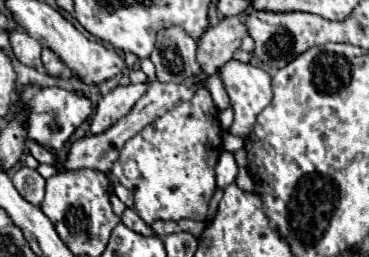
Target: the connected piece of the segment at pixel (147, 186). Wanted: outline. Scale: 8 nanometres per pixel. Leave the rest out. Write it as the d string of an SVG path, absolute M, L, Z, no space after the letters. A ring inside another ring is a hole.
M201 88L189 102L181 102L181 106L165 112L123 146L111 168L111 176L115 176L135 196L135 212L147 224L153 224L155 220L181 218L205 220L209 198L217 188L215 164L223 150L221 124L217 116L219 110L213 104L209 90ZM129 162L133 162L139 172L135 178L125 172Z

